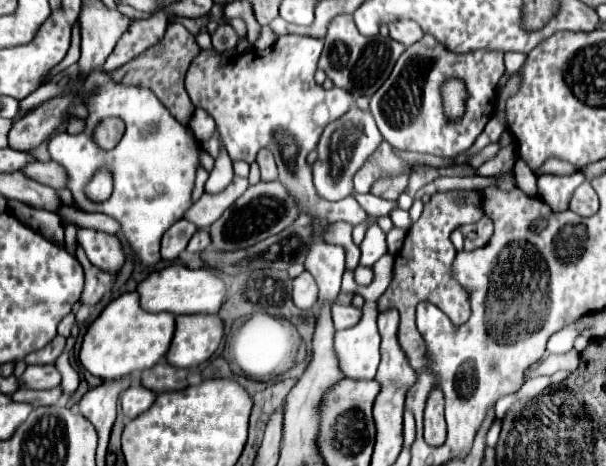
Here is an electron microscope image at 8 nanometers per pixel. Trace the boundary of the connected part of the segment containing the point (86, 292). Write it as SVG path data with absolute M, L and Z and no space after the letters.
M79 249L77 251L77 259L81 261L83 269L85 269L85 289L81 293L81 303L87 303L87 305L95 305L105 293L111 291L111 285L113 285L113 275L109 277L109 273L103 273L101 269L95 269L89 259L83 255L83 251Z

